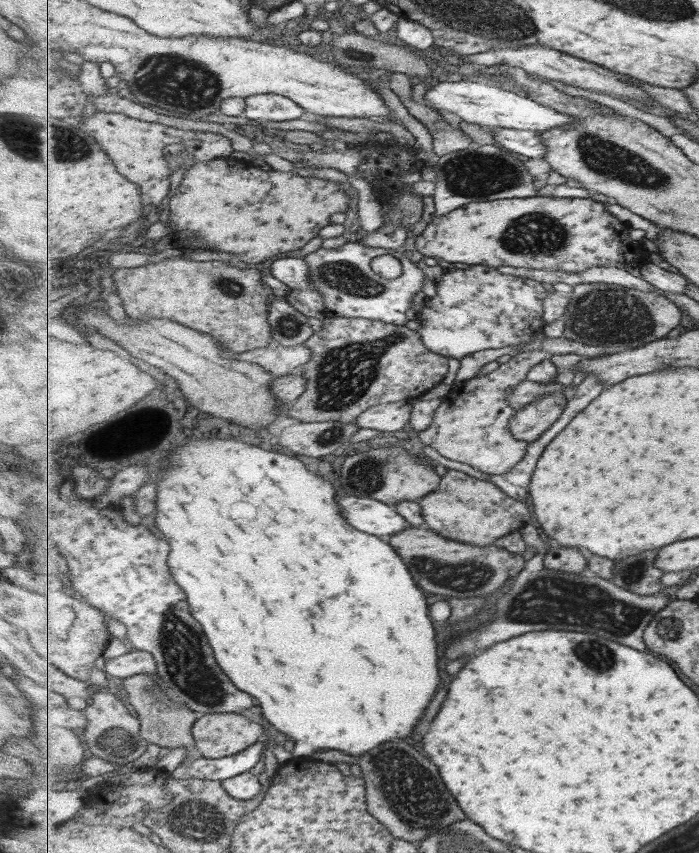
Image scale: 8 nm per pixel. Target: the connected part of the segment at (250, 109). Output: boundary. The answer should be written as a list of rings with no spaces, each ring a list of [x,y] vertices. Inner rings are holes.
[[[260,94],[246,98],[243,116],[253,121],[283,122],[306,117],[305,110],[297,102],[280,94]]]

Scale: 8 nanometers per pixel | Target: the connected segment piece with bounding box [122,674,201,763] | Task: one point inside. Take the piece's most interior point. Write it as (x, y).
(162, 723)

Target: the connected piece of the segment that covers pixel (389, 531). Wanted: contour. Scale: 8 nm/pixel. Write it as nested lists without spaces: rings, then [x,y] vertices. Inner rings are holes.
[[[347,496],[341,498],[341,508],[345,510],[345,518],[349,518],[349,522],[357,527],[357,530],[386,539],[411,527],[394,505],[380,500]]]

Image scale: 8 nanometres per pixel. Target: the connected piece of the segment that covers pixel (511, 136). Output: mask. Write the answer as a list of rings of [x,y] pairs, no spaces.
[[[492,127],[494,140],[501,148],[522,154],[528,158],[543,159],[547,152],[546,144],[539,132],[533,130],[513,130],[511,128]]]

